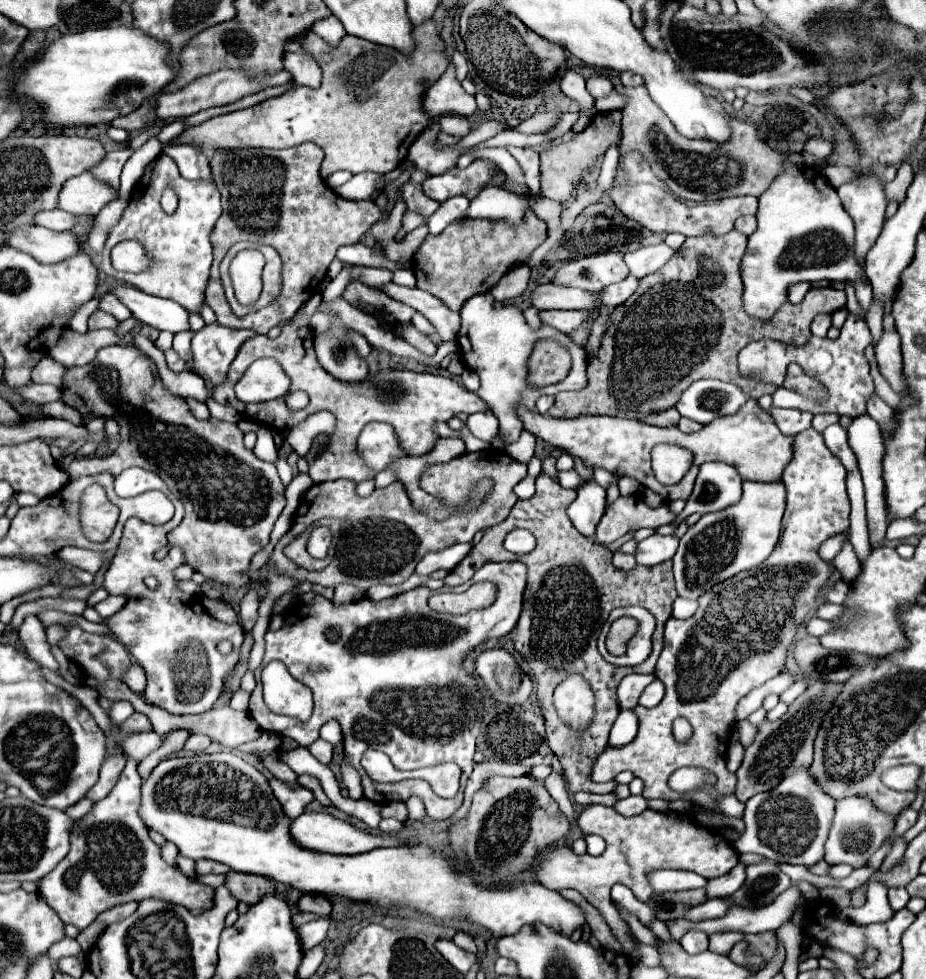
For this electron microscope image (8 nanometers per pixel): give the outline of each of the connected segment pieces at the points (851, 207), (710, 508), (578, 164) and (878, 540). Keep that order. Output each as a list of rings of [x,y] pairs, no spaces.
[[[860,174],[856,180],[838,186],[838,196],[844,210],[856,224],[856,256],[864,264],[866,252],[882,232],[886,214],[884,184],[876,174]]]
[[[706,462],[700,466],[694,492],[690,494],[680,518],[688,518],[694,512],[708,514],[722,510],[740,500],[742,478],[736,468],[722,462]]]
[[[608,112],[608,114],[596,116],[584,132],[576,134],[574,140],[544,150],[540,154],[542,194],[546,194],[546,198],[552,198],[556,202],[564,202],[570,196],[574,182],[582,180],[582,172],[586,168],[590,168],[594,164],[594,160],[606,152],[608,146],[618,144],[618,142],[620,142],[620,112]]]
[[[868,414],[854,418],[848,428],[848,444],[858,458],[858,466],[862,472],[862,480],[864,480],[864,488],[866,488],[866,518],[868,518],[870,546],[872,546],[872,550],[876,550],[882,546],[884,534],[888,528],[886,502],[884,502],[884,480],[882,480],[882,468],[880,468],[880,464],[884,460],[884,440],[882,440],[878,424]]]

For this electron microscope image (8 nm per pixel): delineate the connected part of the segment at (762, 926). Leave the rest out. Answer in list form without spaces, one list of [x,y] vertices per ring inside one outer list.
[[[790,886],[788,890],[784,890],[776,900],[772,900],[772,904],[766,904],[764,908],[740,908],[740,906],[732,906],[726,916],[722,918],[714,918],[714,920],[704,920],[704,922],[696,922],[696,924],[690,924],[686,920],[676,920],[676,922],[668,922],[668,930],[672,934],[674,940],[680,940],[686,932],[690,930],[704,930],[710,934],[716,934],[716,932],[742,932],[742,934],[762,934],[762,932],[776,932],[782,924],[786,924],[792,914],[796,912],[798,904],[802,900],[802,890],[798,886]]]

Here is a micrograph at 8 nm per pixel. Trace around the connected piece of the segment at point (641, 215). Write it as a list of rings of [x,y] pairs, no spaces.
[[[628,152],[620,158],[618,164],[618,184],[612,186],[610,198],[628,216],[630,220],[636,220],[640,226],[652,230],[652,232],[680,232],[684,236],[702,236],[708,234],[708,228],[712,228],[710,234],[720,236],[734,228],[734,220],[744,214],[754,214],[758,208],[758,200],[752,196],[740,196],[740,198],[722,198],[714,202],[698,202],[694,206],[684,204],[678,200],[672,192],[668,192],[668,186],[658,180],[658,176],[648,168],[648,160],[640,156],[640,152]]]

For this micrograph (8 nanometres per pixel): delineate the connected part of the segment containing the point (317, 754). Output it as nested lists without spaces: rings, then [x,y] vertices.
[[[318,738],[316,742],[312,742],[312,744],[308,746],[308,750],[312,752],[312,756],[314,756],[316,760],[320,760],[320,762],[328,764],[328,762],[332,760],[332,750],[334,750],[334,746],[332,746],[330,742],[326,742],[326,740]]]

